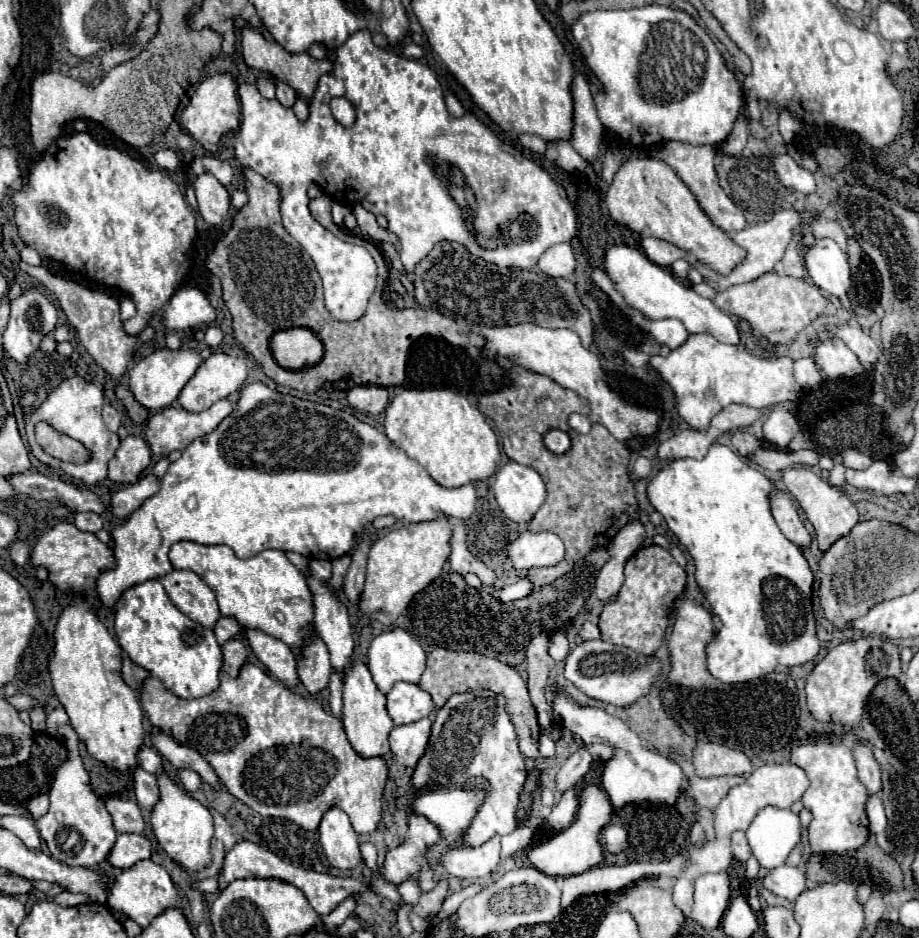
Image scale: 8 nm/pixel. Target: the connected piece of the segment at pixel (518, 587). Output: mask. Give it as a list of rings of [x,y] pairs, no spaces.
[[[528,576],[518,578],[516,582],[508,584],[504,590],[494,590],[494,588],[490,588],[490,586],[484,588],[484,592],[488,592],[488,594],[494,596],[494,598],[500,598],[500,600],[504,600],[504,602],[512,602],[512,600],[518,600],[518,598],[526,598],[526,596],[532,594],[532,590],[534,590],[534,584],[530,582]]]

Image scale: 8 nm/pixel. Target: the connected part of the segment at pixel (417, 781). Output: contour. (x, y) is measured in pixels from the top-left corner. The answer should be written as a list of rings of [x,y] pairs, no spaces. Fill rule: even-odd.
[[[490,690],[454,694],[446,706],[436,712],[428,750],[416,764],[410,778],[412,794],[444,786],[468,786],[472,778],[484,778],[486,798],[462,838],[462,844],[468,848],[484,844],[494,834],[512,834],[520,826],[516,822],[516,810],[526,782],[526,760],[518,750],[514,726],[504,710],[504,704],[504,696]]]

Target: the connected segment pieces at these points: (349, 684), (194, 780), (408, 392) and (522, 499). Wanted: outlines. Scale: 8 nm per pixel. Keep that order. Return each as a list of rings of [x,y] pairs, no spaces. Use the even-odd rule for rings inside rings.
[[[352,662],[344,672],[344,730],[352,744],[352,748],[362,758],[374,758],[374,756],[388,756],[388,734],[394,728],[392,718],[386,712],[386,696],[374,686],[370,670],[362,662]]]
[[[180,770],[178,778],[180,778],[180,784],[184,786],[186,792],[196,792],[202,786],[202,780],[194,770]]]
[[[402,388],[394,398],[392,398],[392,402],[389,402],[389,393],[388,393],[388,404],[386,404],[386,410],[384,412],[380,412],[385,414],[385,422],[384,422],[384,432],[386,432],[386,436],[398,446],[398,448],[402,448],[412,460],[418,460],[426,470],[428,470],[428,474],[440,484],[440,486],[446,486],[446,488],[458,488],[458,486],[464,486],[464,484],[468,484],[468,482],[476,482],[476,480],[488,480],[494,472],[496,472],[496,466],[498,466],[498,462],[500,462],[500,448],[498,448],[498,438],[496,438],[496,434],[492,432],[492,428],[488,426],[488,422],[486,422],[486,418],[484,418],[483,414],[480,414],[480,410],[478,409],[478,404],[477,404],[477,398],[476,396],[472,396],[472,394],[460,394],[458,390],[452,390],[452,388],[432,388],[432,390],[418,390],[418,388]]]
[[[512,460],[494,474],[492,490],[502,512],[514,522],[530,522],[546,500],[546,488],[540,474],[534,468]]]

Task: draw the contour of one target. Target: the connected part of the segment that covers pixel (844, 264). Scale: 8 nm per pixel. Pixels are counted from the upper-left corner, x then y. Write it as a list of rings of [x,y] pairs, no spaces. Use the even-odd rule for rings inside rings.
[[[830,238],[814,244],[806,254],[806,268],[818,288],[842,298],[852,286],[852,274],[846,252]]]

